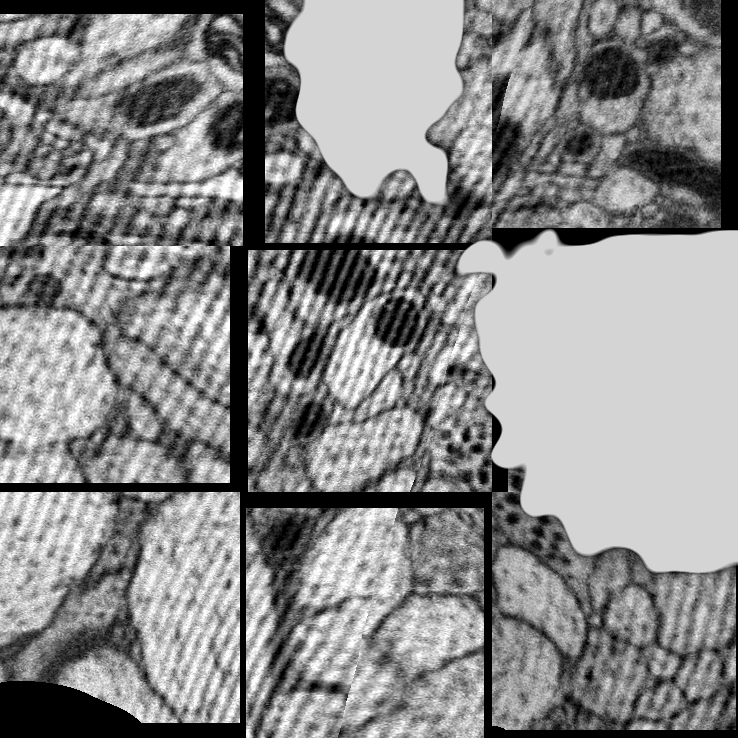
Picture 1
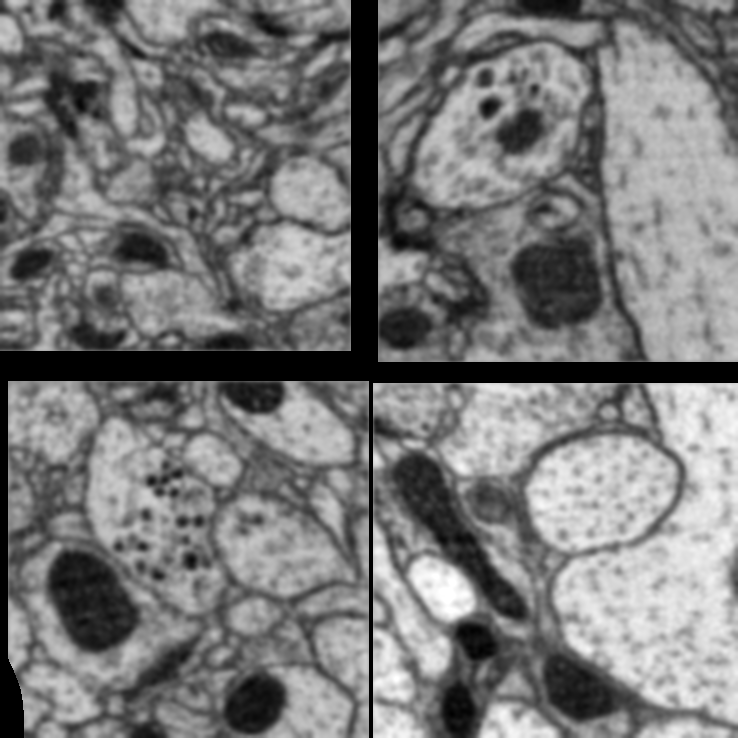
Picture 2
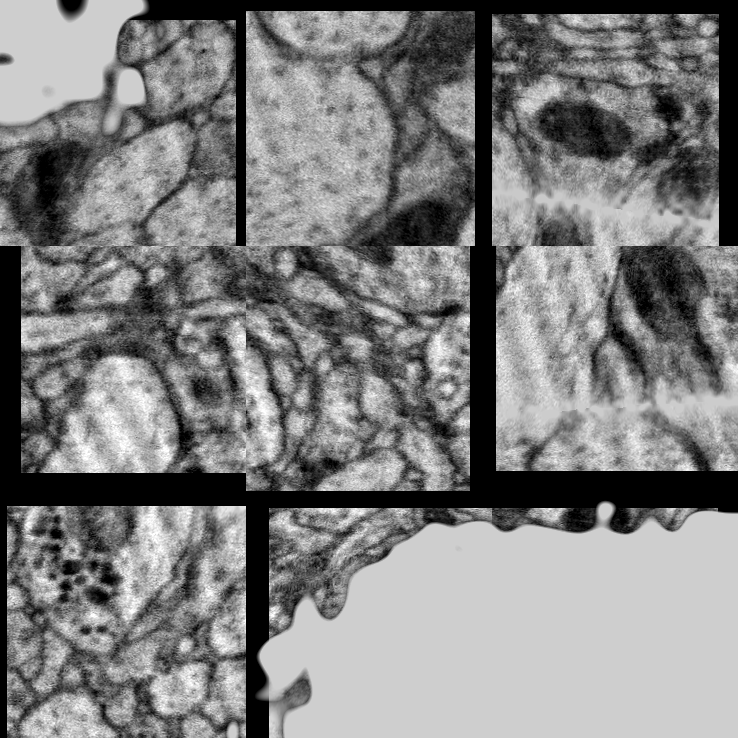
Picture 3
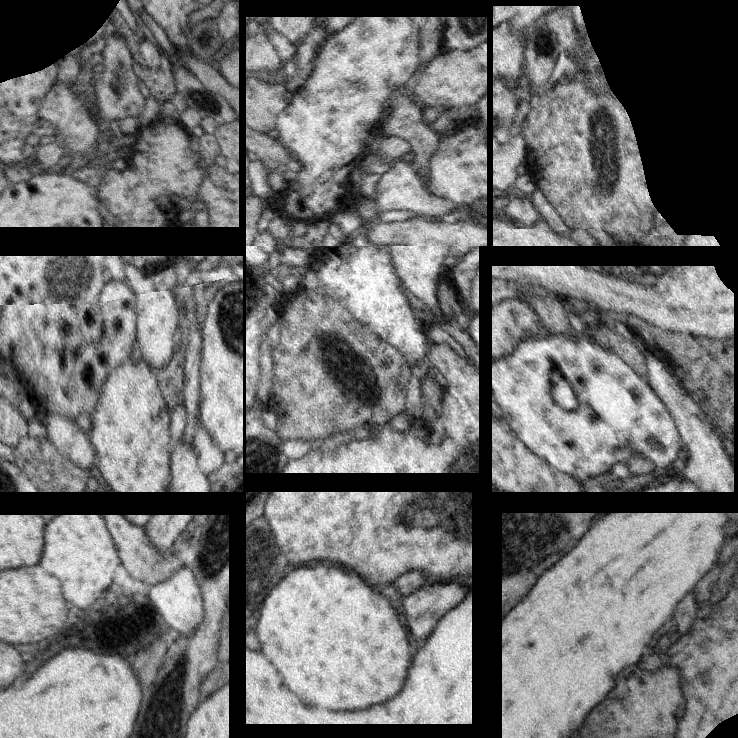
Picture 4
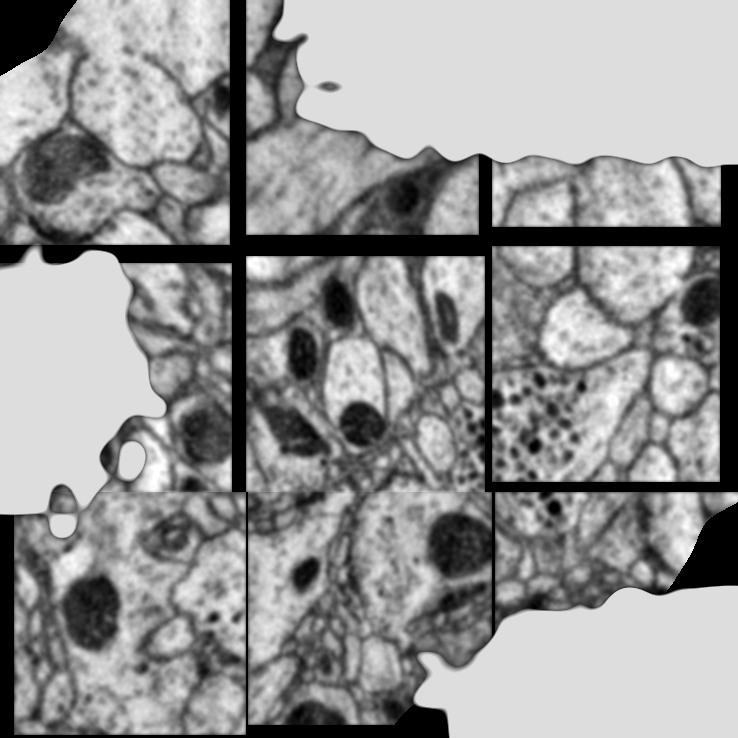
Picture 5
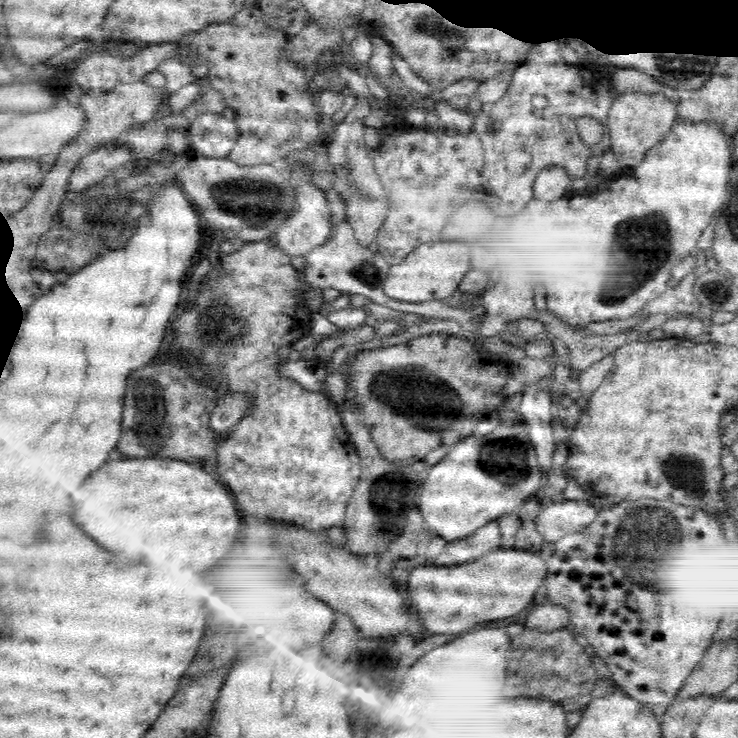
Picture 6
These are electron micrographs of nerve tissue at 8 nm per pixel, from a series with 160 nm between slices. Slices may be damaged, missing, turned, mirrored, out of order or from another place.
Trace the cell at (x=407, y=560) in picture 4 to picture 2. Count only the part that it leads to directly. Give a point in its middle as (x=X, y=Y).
(x=556, y=328)

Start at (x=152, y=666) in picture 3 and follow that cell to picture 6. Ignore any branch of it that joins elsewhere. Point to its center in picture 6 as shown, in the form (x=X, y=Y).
(x=720, y=665)

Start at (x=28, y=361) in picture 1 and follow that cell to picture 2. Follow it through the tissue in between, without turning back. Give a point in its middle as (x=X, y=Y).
(x=604, y=492)

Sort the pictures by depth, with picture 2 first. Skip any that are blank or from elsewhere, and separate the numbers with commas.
2, 4, 3, 6, 1, 5

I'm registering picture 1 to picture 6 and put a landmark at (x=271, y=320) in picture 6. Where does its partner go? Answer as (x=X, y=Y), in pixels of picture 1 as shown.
(x=166, y=206)

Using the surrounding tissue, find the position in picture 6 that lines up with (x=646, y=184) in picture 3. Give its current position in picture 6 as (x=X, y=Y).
(x=472, y=451)

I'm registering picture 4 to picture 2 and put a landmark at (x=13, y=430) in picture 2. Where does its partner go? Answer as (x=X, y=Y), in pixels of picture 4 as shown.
(x=45, y=114)

